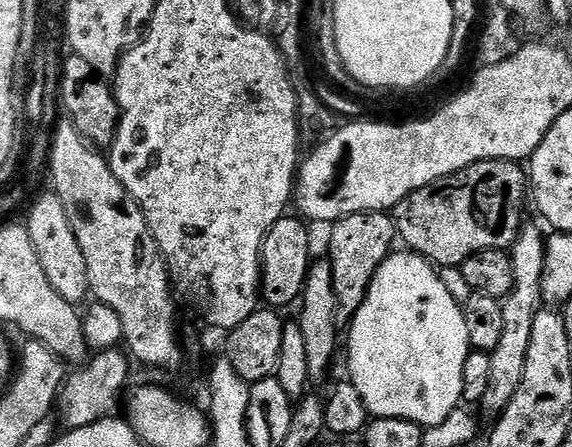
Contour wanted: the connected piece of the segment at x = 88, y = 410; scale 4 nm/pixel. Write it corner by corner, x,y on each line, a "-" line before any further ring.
121,348
103,349
95,352
81,367
67,376
60,390
60,413
67,430
96,425
107,420
106,417
118,405
122,388
130,381
132,361

